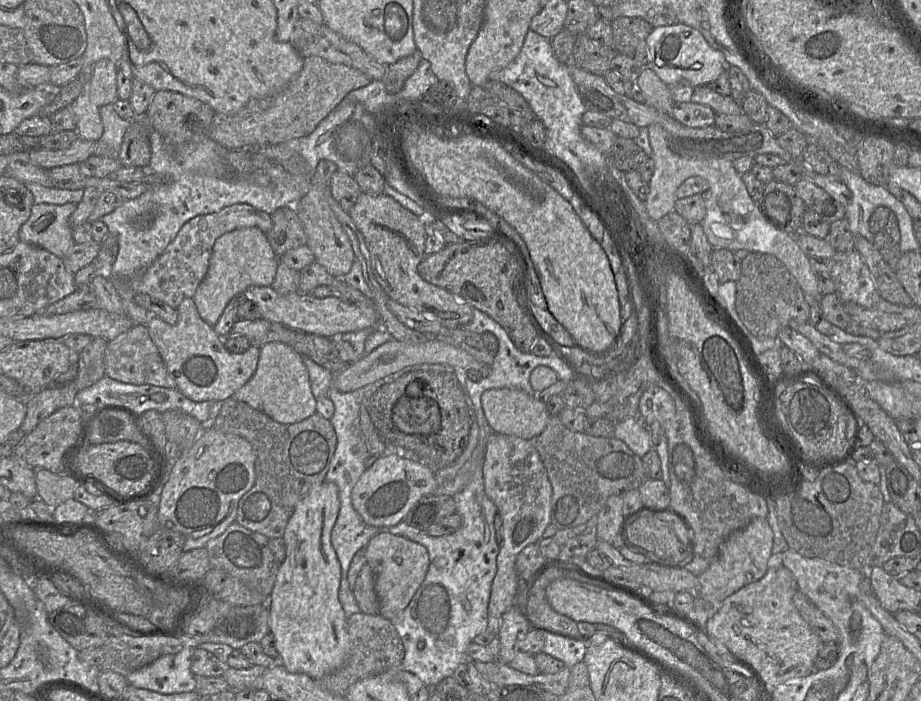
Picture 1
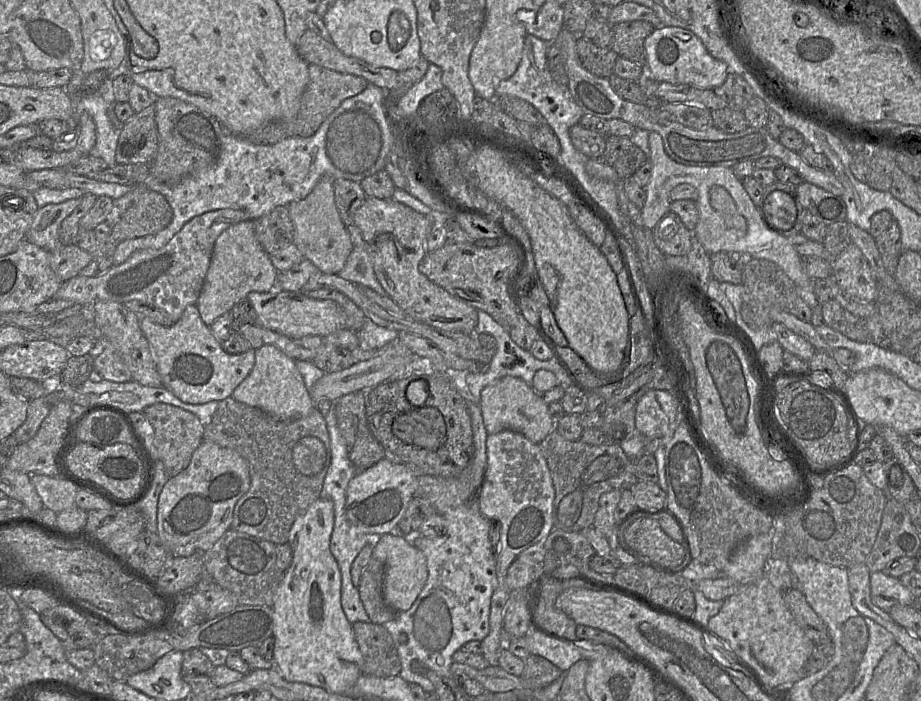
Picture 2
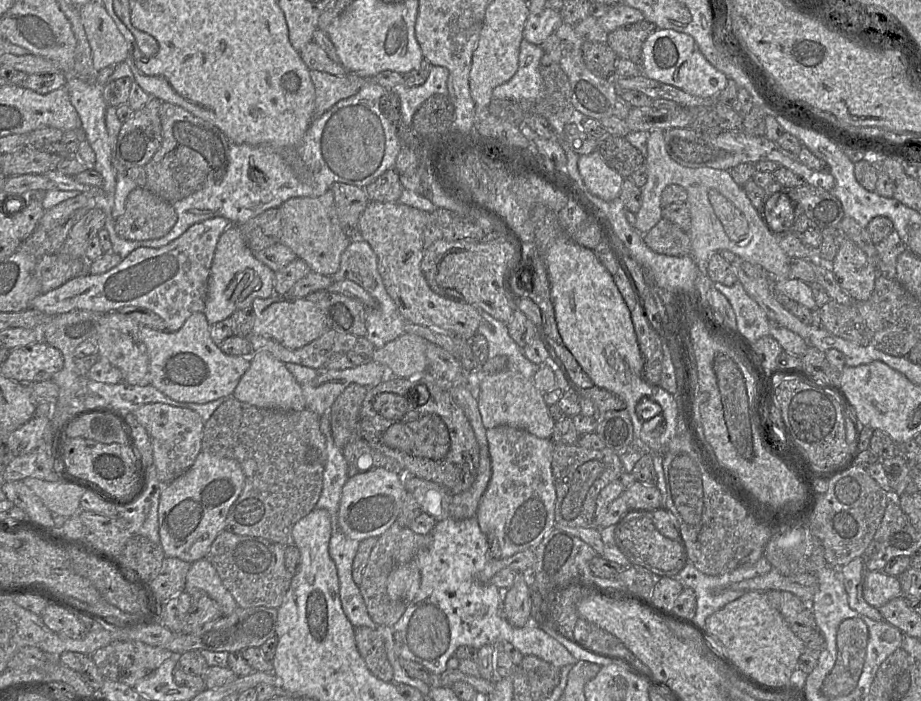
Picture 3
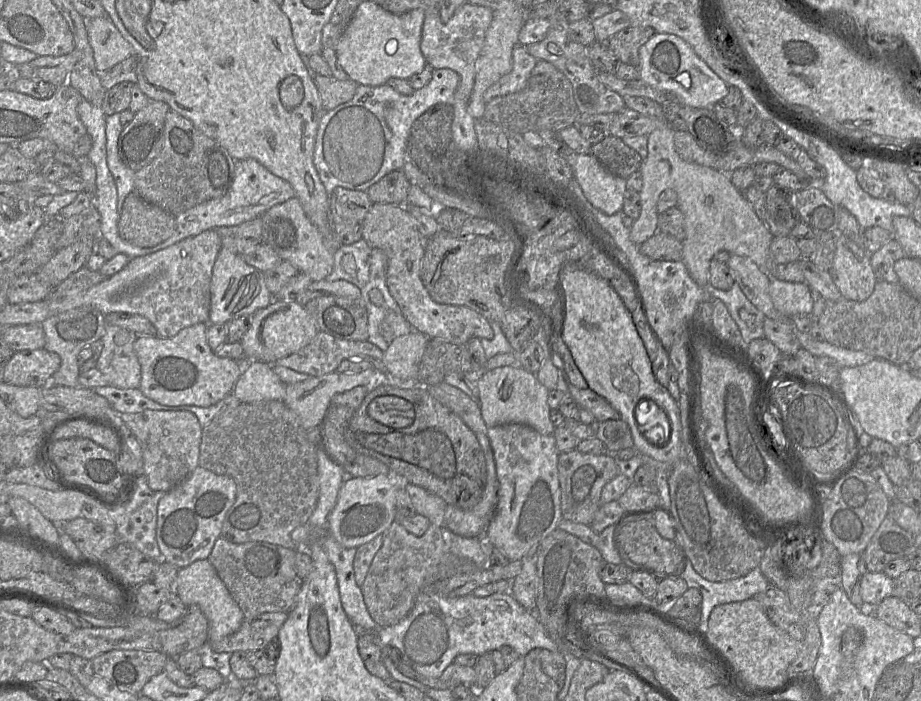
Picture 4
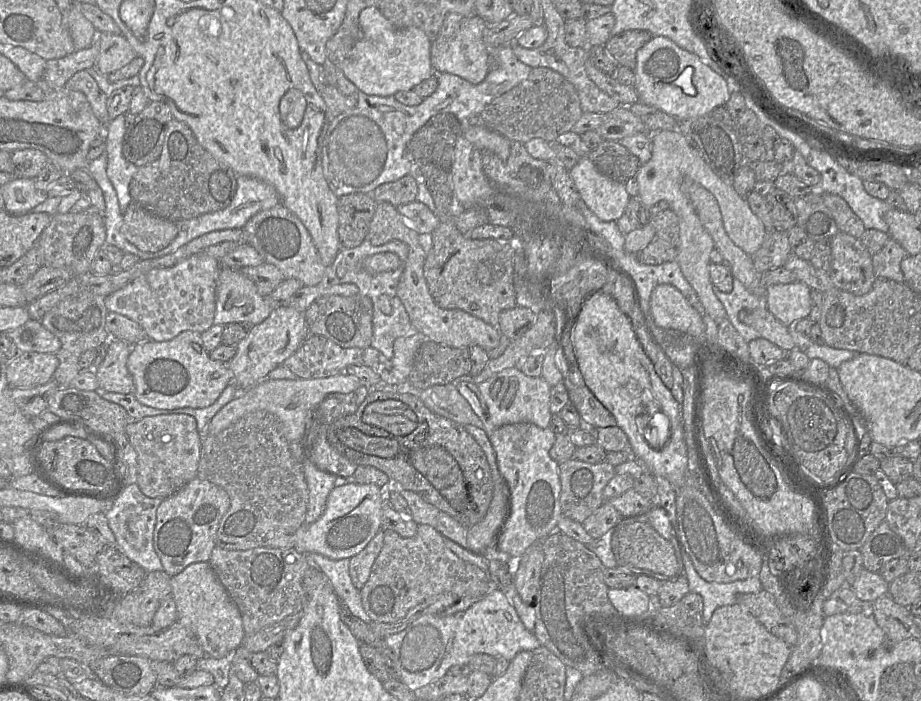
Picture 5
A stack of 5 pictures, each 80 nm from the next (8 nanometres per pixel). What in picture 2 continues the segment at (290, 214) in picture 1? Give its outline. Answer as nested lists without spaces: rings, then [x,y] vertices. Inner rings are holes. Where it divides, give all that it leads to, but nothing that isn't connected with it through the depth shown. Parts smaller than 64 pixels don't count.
[[[277,206],[254,220],[255,236],[267,254],[293,243],[294,225],[288,206]]]

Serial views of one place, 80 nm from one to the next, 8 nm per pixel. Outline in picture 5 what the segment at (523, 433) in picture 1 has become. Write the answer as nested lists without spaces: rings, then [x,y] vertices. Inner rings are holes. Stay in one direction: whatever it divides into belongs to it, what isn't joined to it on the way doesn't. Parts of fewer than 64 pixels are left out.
[[[518,368],[505,369],[478,384],[486,403],[491,423],[497,428],[508,424],[531,423],[539,428],[550,428],[551,386],[541,377],[529,377]]]

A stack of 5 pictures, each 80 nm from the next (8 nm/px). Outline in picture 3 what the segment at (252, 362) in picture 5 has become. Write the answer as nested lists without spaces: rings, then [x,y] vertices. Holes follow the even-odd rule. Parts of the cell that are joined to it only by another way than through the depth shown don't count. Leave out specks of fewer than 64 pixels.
[[[274,292],[269,298],[254,299],[252,308],[255,313],[252,333],[270,338],[288,349],[304,347],[328,330],[322,311],[306,298],[278,295]]]

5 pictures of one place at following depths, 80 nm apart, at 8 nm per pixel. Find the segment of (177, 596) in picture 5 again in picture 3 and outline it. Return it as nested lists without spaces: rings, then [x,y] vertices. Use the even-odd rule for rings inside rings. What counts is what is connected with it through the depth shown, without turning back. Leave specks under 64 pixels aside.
[[[205,558],[192,563],[184,591],[205,591],[221,608],[222,616],[228,616],[238,607],[237,602],[222,583],[214,566]]]

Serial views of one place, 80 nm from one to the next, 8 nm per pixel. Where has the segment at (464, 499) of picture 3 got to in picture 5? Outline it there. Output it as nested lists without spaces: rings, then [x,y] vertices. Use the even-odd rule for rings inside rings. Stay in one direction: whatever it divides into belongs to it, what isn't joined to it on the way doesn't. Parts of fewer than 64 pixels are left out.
[[[467,425],[464,426],[464,428],[479,444],[486,456],[491,471],[491,479],[493,482],[492,500],[484,518],[473,526],[463,526],[449,514],[440,511],[435,528],[444,537],[453,540],[465,549],[468,549],[474,553],[483,553],[485,551],[485,553],[493,555],[494,547],[496,547],[498,539],[501,535],[502,526],[509,513],[510,490],[505,479],[498,470],[495,451],[492,447],[488,434],[483,429],[480,429],[476,426]]]

